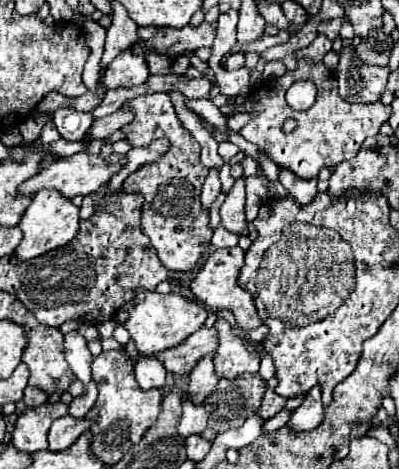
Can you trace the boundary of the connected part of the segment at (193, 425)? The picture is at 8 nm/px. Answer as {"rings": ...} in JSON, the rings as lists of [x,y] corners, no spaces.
{"rings":[[[184,401],[182,403],[182,417],[180,417],[180,423],[178,423],[178,433],[182,437],[188,437],[188,435],[200,435],[204,429],[206,429],[206,421],[208,421],[208,413],[204,411],[204,407],[196,407],[192,405],[192,401]]]}

